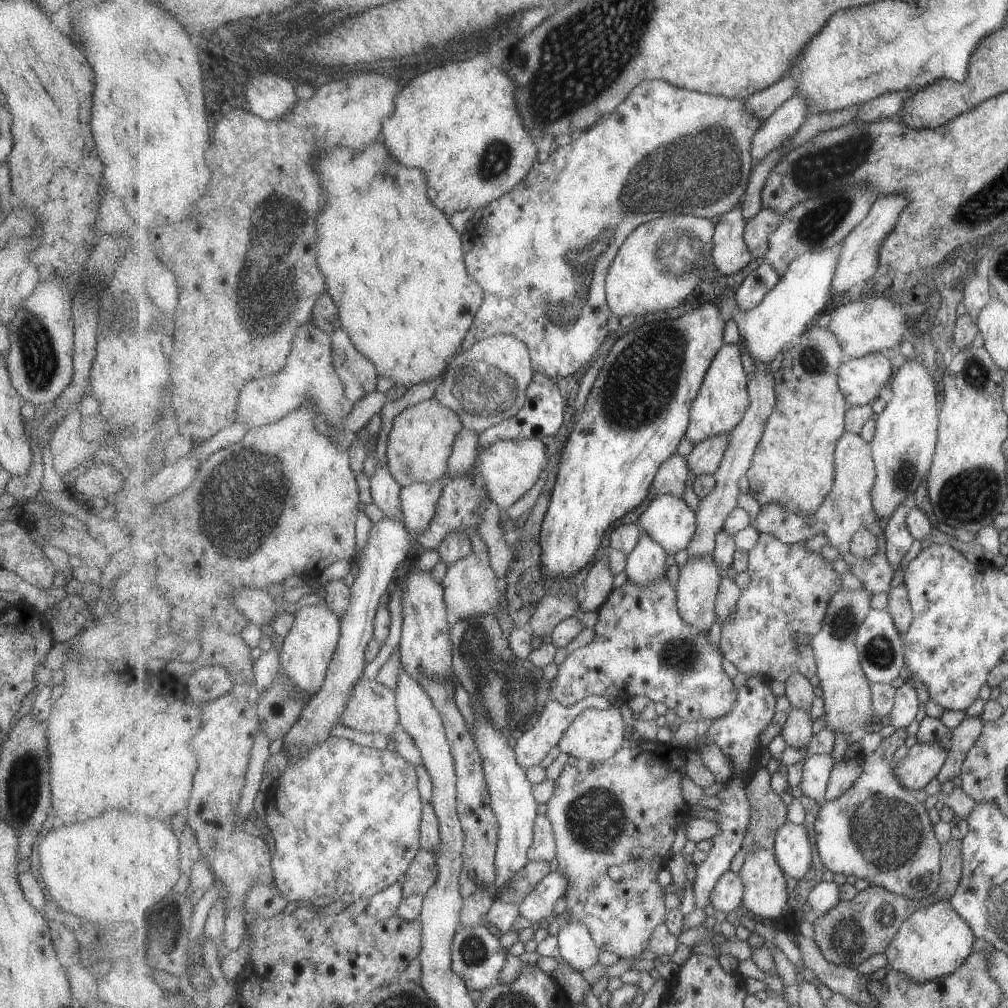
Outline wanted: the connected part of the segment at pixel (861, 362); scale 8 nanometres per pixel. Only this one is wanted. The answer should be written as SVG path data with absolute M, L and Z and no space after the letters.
M875 352L860 358L849 358L839 368L839 388L850 407L873 404L883 386L894 377L893 362L885 353Z

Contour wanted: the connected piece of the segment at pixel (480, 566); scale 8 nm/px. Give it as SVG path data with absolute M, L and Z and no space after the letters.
M471 552L467 558L461 558L449 567L447 575L443 580L444 599L450 624L457 624L459 620L467 620L481 614L497 614L499 602L501 602L500 591L504 589L502 578L495 574L491 568L490 555L488 552Z

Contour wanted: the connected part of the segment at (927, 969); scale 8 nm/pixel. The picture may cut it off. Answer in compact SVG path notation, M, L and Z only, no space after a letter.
M941 900L935 906L915 912L899 930L890 948L886 952L888 963L899 974L905 974L923 986L937 978L954 973L966 962L972 953L974 934L970 927L959 918L948 900Z

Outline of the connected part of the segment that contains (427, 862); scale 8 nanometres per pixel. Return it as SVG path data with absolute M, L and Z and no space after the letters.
M420 849L405 875L405 897L427 896L427 892L435 886L439 872L441 872L441 868L437 864L436 856L431 851Z

